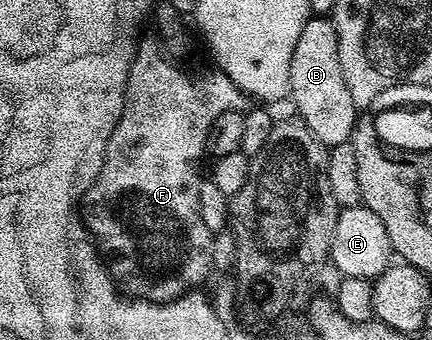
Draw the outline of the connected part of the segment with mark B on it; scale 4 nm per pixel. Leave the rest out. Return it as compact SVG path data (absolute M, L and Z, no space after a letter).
M311 17L303 25L303 33L299 33L299 41L295 41L295 53L291 53L289 95L297 106L296 114L324 147L331 148L352 140L359 109L355 101L351 101L347 81L343 81L343 69L339 65L339 37L332 18Z

